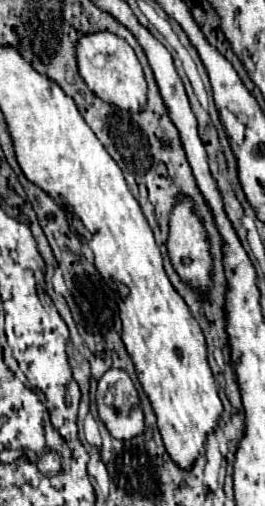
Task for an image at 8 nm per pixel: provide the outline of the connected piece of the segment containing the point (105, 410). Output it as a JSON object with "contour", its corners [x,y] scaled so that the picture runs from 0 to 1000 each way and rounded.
{"contour":[[[419,727],[389,739],[366,763],[366,806],[381,834],[442,870],[509,866],[547,850],[517,771],[472,731]]]}

